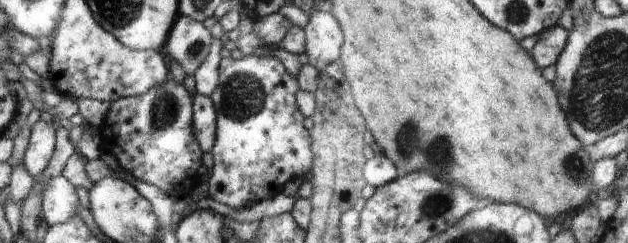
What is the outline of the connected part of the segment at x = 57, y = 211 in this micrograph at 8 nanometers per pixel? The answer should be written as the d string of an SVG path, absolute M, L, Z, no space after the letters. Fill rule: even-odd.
M62 174L52 176L41 187L41 219L49 227L73 218L78 203L76 188Z

